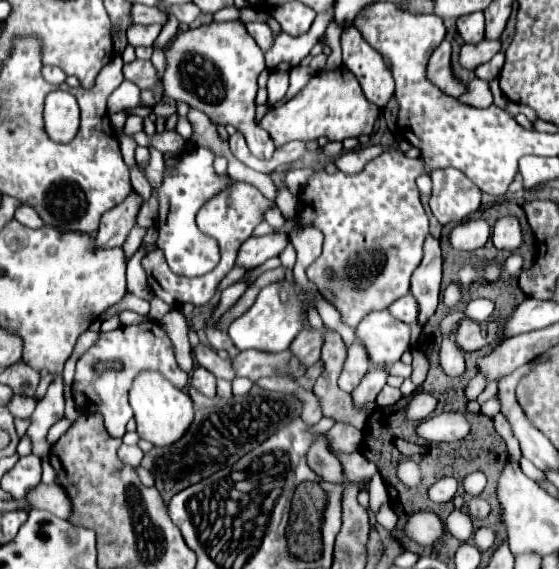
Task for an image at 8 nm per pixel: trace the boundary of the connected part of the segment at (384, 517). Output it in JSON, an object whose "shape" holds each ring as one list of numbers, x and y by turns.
{"shape":[[383,504,383,506,381,506,381,510,379,510,379,514,377,514,377,522,379,522,383,528,387,528,389,532,395,530,395,526,397,526,397,514,391,510,389,504]]}

